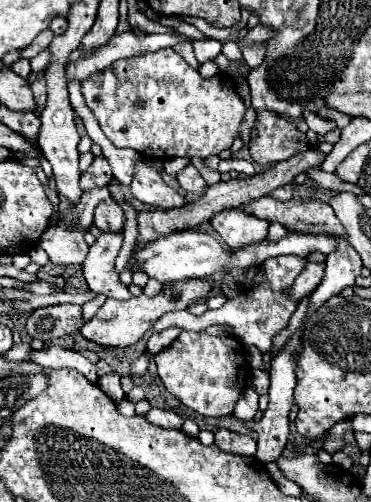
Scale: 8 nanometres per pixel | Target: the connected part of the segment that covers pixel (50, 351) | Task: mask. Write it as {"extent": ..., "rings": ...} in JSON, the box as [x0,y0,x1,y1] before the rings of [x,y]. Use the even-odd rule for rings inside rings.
{"extent":[30,345,96,383],"rings":[[[46,345],[42,351],[32,351],[30,361],[44,365],[46,369],[76,369],[80,371],[90,383],[96,383],[96,365],[90,363],[84,355],[74,349],[64,349],[58,345]]]}

